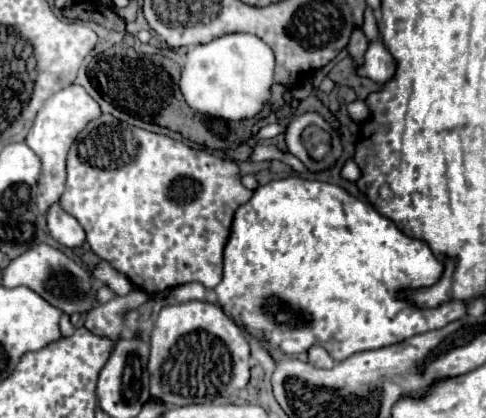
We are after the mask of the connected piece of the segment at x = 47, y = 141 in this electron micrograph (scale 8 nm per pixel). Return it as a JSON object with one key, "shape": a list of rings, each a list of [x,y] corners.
{"shape":[[[71,84],[65,90],[53,94],[39,110],[25,142],[41,158],[41,164],[43,164],[39,190],[37,190],[37,206],[41,214],[47,214],[47,208],[51,208],[61,198],[63,186],[65,186],[65,158],[67,158],[69,146],[75,142],[77,134],[97,116],[101,116],[99,104],[79,84]]]}

